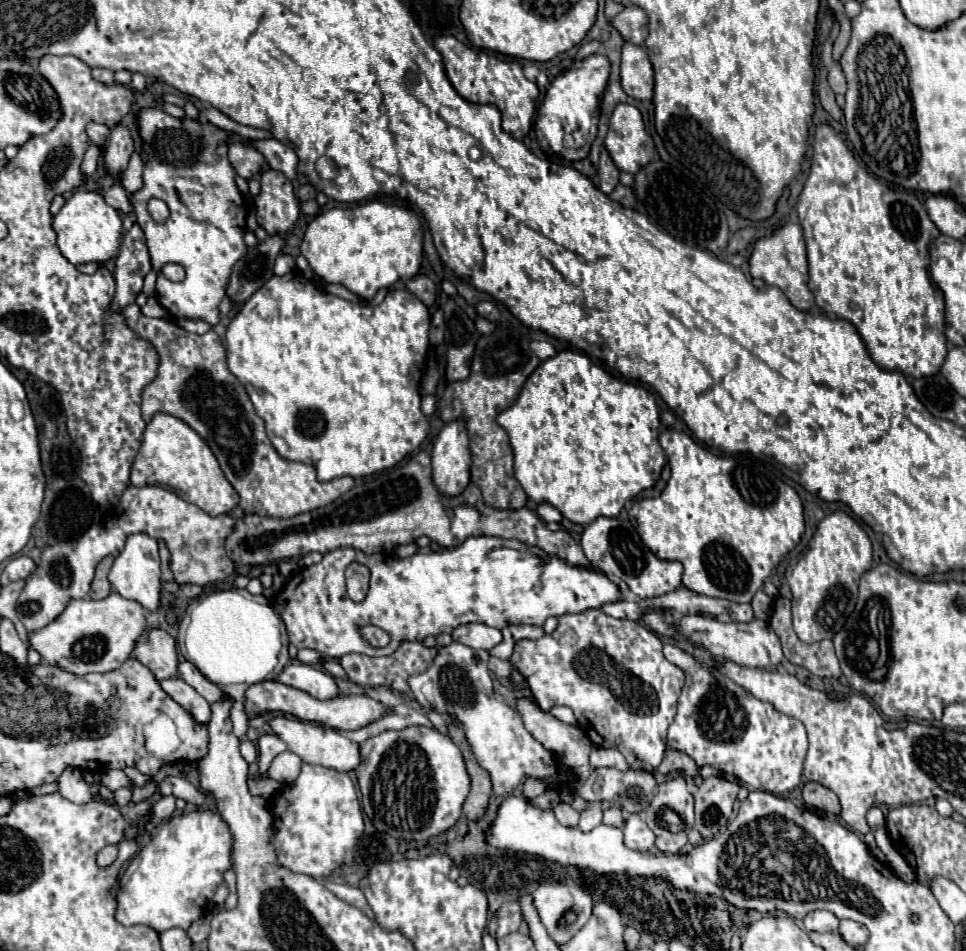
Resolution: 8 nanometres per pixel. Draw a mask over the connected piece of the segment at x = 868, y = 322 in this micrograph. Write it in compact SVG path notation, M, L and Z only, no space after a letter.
M819 123L815 129L809 163L811 171L799 195L797 213L807 243L809 289L815 295L815 303L825 313L853 323L871 359L879 367L911 377L935 375L947 355L943 293L933 285L927 273L929 243L939 235L939 229L911 191L897 189L897 193L885 193L887 185L857 163L845 141L827 123Z

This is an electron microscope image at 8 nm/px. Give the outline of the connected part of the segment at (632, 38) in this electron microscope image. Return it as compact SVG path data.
M627 5L617 17L611 19L611 25L633 45L643 45L647 37L647 15L637 5Z

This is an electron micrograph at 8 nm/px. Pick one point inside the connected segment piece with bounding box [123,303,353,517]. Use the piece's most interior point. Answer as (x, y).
(209, 398)

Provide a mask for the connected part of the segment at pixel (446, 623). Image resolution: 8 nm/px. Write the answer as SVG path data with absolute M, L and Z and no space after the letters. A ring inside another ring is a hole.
M469 537L463 545L441 551L441 553L415 553L407 559L395 559L383 553L365 555L363 551L341 547L323 555L323 561L303 569L297 577L291 577L283 587L281 595L277 593L273 607L281 615L289 641L297 649L315 649L327 657L339 659L347 653L363 653L371 657L391 655L403 641L423 641L425 637L435 637L441 633L451 633L455 627L465 623L485 623L495 629L505 625L543 625L547 617L561 617L565 613L581 613L587 609L599 609L605 603L615 603L623 599L621 587L617 581L609 579L607 573L591 567L569 565L561 557L547 555L539 547L525 545L517 539L501 537ZM351 561L361 561L371 571L371 587L363 603L355 603L347 597L345 591L345 567ZM361 625L377 625L391 635L391 643L383 649L373 649L361 635Z

